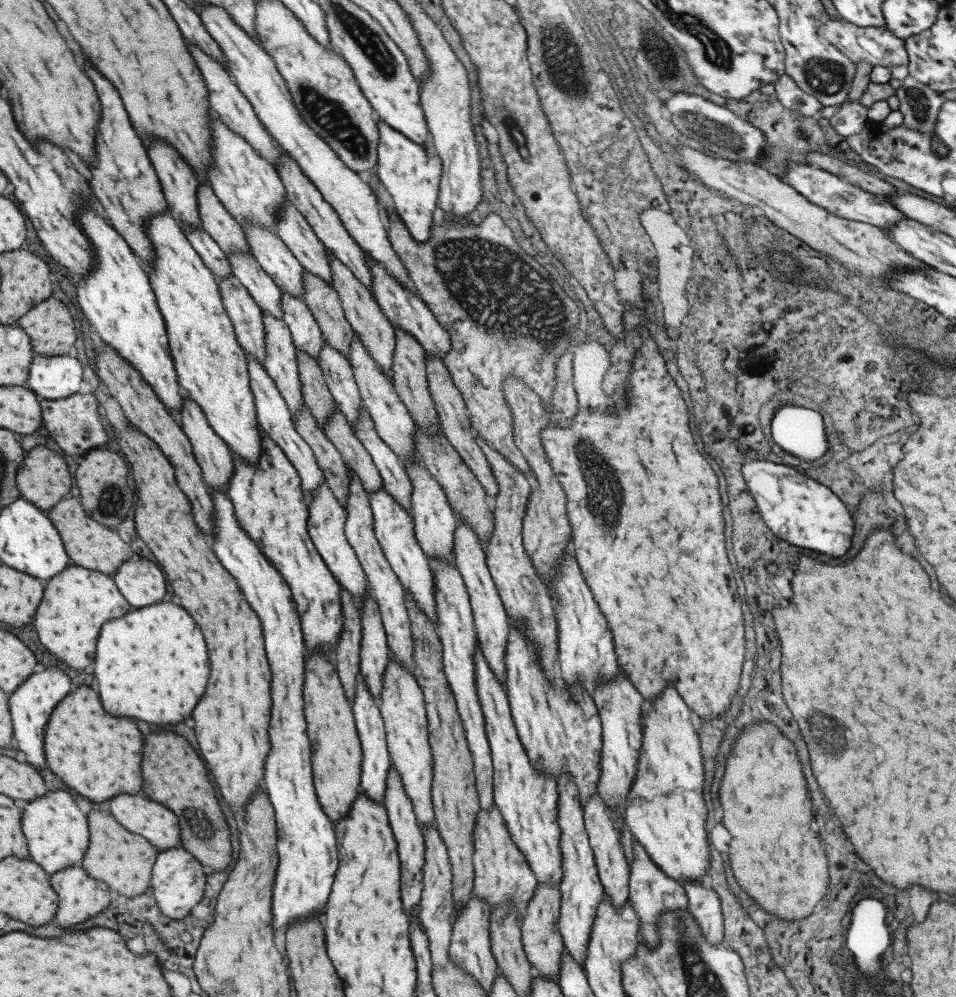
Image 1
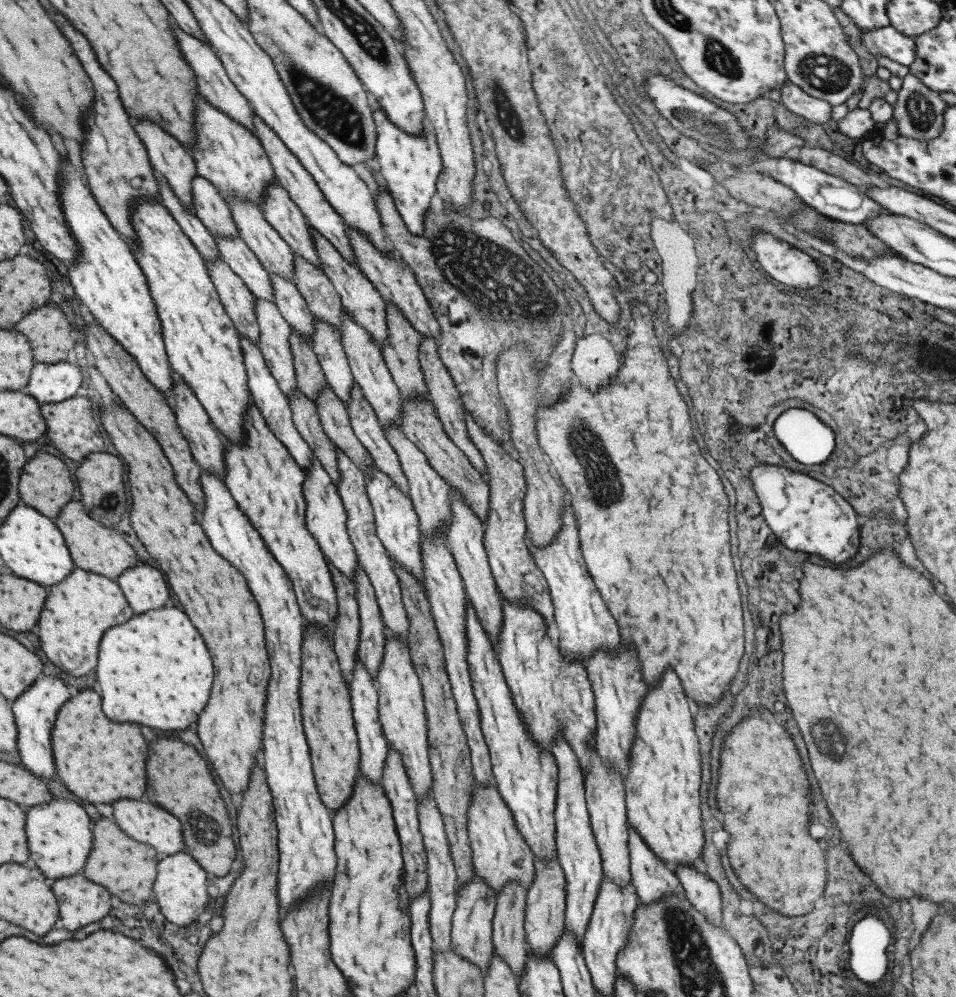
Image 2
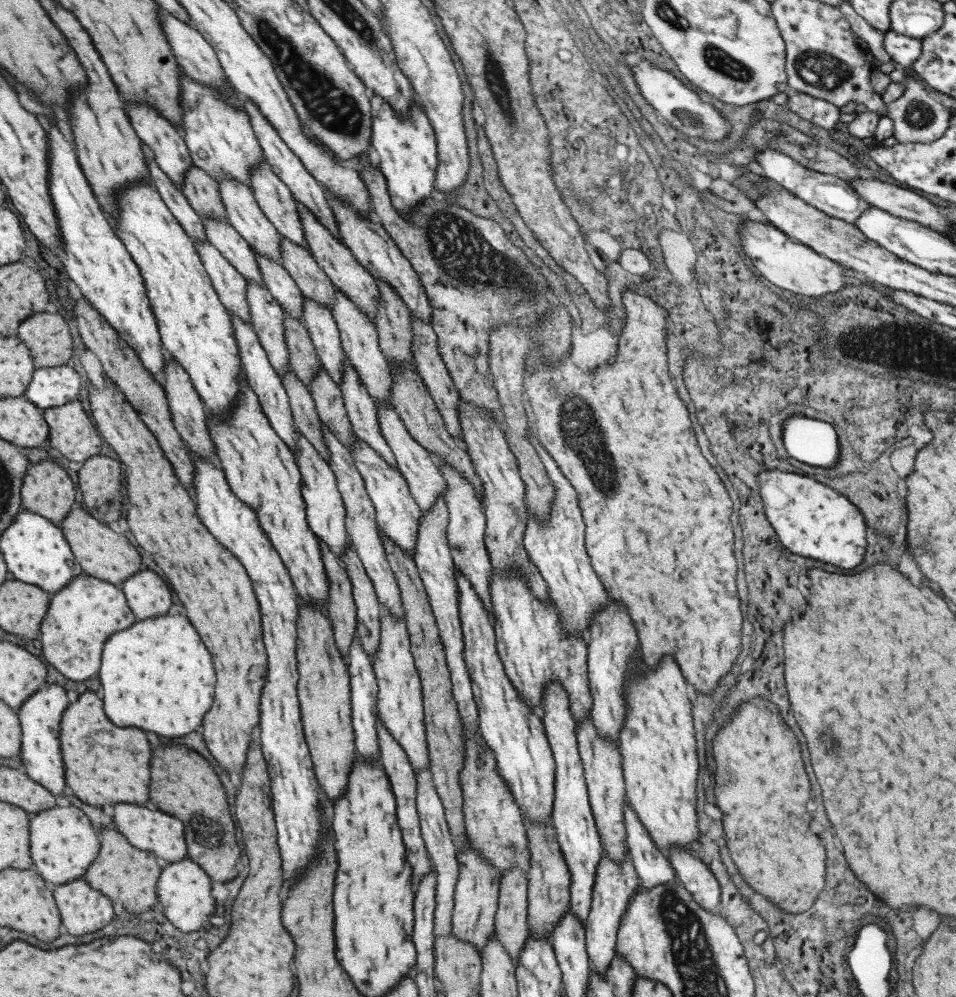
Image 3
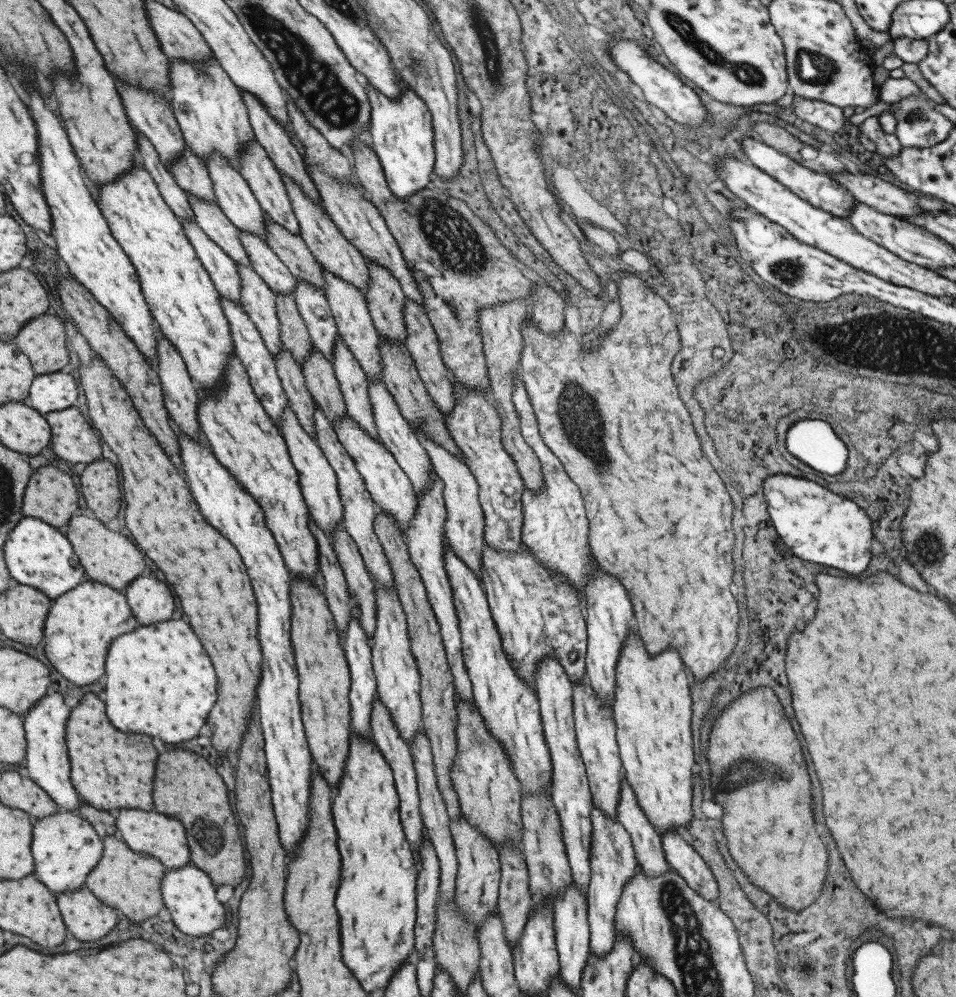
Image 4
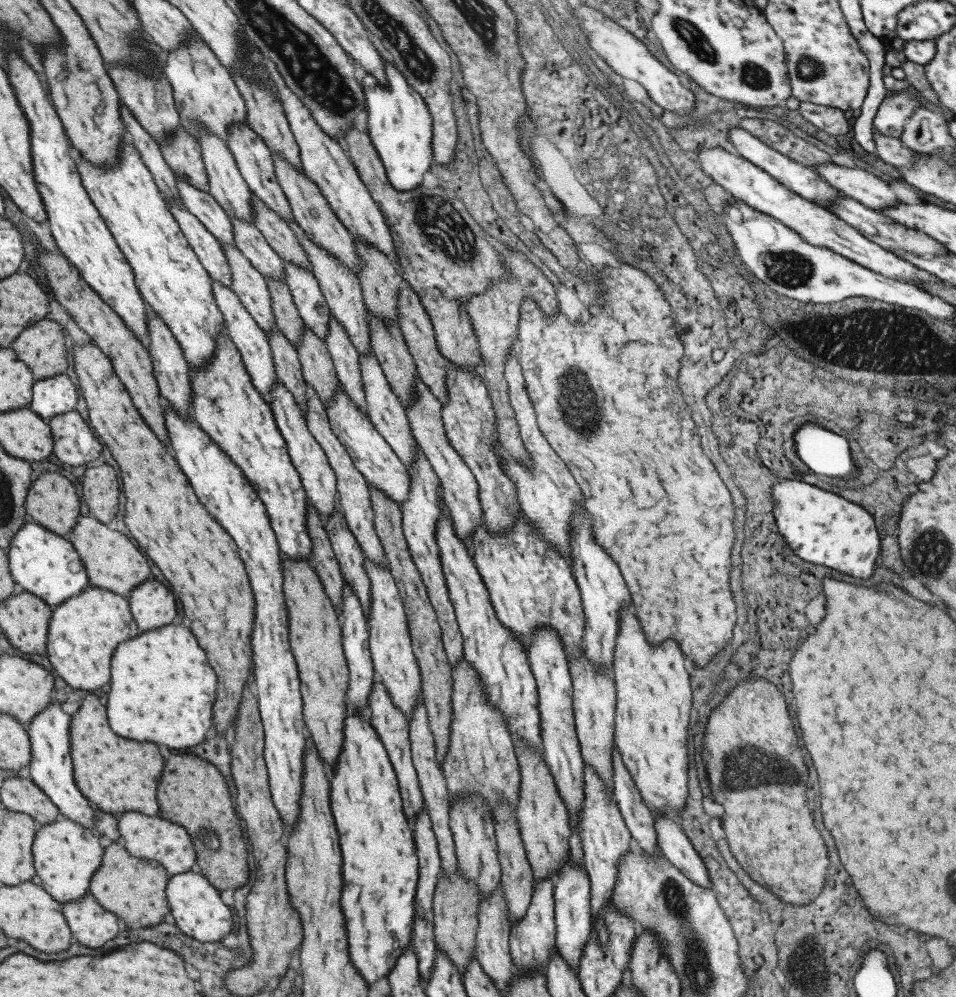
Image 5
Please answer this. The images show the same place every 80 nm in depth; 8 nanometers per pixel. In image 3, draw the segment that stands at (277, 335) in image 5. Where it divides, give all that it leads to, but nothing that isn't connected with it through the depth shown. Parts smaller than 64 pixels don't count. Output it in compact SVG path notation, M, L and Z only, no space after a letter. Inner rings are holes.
M289 365L289 370L280 378L282 382L282 387L288 396L288 403L290 406L290 413L292 416L292 421L295 430L301 433L308 441L311 446L318 452L318 455L326 460L328 464L328 452L327 448L323 444L322 434L320 431L321 422L316 413L316 408L314 407L313 399L311 398L308 387L305 386L296 376L295 373L291 370Z

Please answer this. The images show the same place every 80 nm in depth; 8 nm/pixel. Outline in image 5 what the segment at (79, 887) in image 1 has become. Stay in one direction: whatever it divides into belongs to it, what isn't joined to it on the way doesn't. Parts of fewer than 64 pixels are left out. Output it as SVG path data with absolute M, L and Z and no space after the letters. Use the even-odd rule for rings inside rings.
M88 892L79 900L63 903L61 912L73 938L89 948L99 948L121 930L122 923L114 913L97 904Z

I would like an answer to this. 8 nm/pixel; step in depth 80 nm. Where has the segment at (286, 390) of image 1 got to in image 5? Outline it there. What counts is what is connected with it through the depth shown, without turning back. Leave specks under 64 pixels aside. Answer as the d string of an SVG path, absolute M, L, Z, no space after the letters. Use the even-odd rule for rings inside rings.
M227 243L220 244L230 272L230 289L237 295L242 306L258 324L261 332L269 336L275 327L270 309L267 283L237 247Z

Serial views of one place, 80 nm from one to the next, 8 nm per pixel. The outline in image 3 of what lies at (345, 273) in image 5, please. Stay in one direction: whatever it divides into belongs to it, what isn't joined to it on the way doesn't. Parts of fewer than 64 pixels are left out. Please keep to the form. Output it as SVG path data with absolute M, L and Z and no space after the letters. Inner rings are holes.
M335 288L330 313L338 328L338 340L344 356L349 359L351 366L358 374L358 379L365 385L368 395L376 406L381 403L390 403L390 388L392 385L390 367L383 354L381 354L374 323L365 316L363 311L358 309L357 305L354 305L351 299L344 295L344 292L337 290L337 288Z

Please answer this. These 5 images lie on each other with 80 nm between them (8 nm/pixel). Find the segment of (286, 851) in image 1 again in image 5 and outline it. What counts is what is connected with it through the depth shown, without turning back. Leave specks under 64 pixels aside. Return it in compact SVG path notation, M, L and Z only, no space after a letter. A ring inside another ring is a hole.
M162 402L161 405L170 453L191 482L191 488L205 510L225 528L233 542L237 542L237 554L247 572L254 598L254 619L250 634L253 649L251 682L264 734L262 757L271 800L280 814L286 837L298 819L307 733L302 717L298 670L288 643L288 618L282 596L281 552L269 527L264 504L240 468L216 446L193 418L184 419L179 416L167 402Z

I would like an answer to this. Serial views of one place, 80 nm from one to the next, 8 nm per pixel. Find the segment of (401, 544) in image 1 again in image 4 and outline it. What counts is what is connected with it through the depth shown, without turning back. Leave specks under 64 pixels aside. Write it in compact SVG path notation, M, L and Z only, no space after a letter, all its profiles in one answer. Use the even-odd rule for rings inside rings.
M347 414L343 415L336 423L332 424L341 446L354 460L355 470L362 476L364 487L370 494L375 504L375 509L385 512L389 518L393 518L393 524L397 526L397 532L405 536L405 528L409 526L409 520L415 514L416 496L413 492L408 476L401 470L393 455L384 447L381 441L376 441L369 436L358 424Z

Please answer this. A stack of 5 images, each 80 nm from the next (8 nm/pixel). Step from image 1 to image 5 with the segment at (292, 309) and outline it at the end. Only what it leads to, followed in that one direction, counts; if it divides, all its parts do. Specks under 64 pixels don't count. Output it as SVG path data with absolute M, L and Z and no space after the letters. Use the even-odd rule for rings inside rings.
M230 216L233 242L251 266L265 277L284 283L283 263L253 223Z

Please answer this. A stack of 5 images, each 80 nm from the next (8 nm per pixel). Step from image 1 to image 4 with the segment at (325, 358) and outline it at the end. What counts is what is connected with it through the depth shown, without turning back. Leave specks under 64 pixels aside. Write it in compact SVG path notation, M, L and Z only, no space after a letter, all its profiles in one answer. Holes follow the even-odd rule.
M296 280L292 297L313 348L330 362L337 332L324 294L312 284Z

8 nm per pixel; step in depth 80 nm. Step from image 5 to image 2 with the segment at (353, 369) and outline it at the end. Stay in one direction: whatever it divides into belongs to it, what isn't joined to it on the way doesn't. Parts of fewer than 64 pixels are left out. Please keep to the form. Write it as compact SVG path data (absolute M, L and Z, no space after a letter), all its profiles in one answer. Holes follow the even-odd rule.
M355 381L352 382L349 398L346 400L346 411L353 434L370 454L372 462L394 482L396 489L407 495L407 479L400 469L397 455L384 437L375 411L365 400Z

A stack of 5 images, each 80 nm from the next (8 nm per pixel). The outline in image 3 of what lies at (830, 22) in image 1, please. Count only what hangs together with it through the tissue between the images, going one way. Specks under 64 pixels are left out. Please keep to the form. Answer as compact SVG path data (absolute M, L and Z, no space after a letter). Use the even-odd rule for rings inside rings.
M889 29L883 33L882 47L890 60L900 68L913 65L921 55L921 39L895 34Z

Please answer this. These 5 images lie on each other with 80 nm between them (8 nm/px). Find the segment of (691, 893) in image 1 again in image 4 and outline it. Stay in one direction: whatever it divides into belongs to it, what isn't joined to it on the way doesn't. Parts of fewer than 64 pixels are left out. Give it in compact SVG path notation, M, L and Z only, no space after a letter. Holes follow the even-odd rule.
M665 831L660 836L664 859L701 898L715 902L717 885L704 860L680 832Z

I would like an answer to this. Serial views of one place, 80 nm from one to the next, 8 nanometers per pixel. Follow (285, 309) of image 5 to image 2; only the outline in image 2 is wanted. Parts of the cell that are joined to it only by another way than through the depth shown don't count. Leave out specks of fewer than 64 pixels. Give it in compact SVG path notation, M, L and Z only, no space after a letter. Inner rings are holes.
M291 329L288 343L292 354L296 387L314 403L315 397L326 385L326 380L310 347L311 343L299 336L295 329Z

